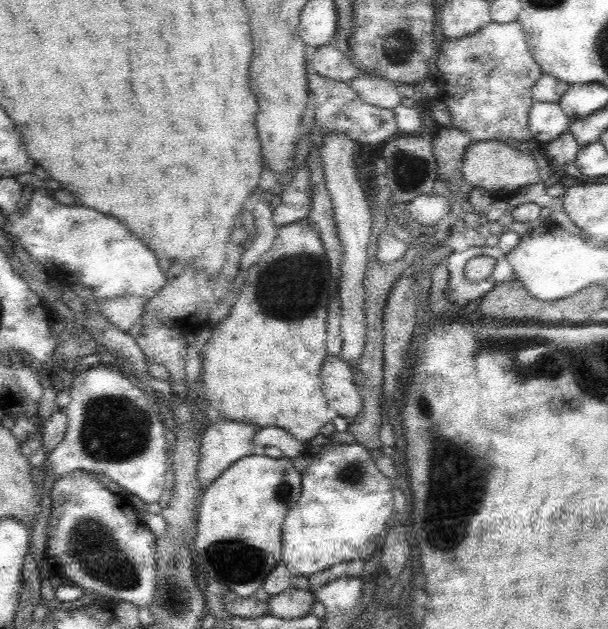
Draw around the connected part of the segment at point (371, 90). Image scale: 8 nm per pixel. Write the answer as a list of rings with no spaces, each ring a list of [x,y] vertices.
[[[362,74],[350,85],[365,104],[391,110],[402,104],[399,83],[392,80]]]

